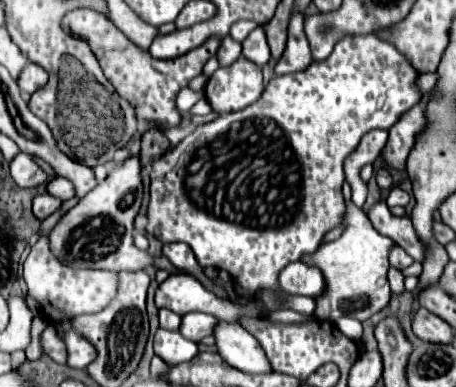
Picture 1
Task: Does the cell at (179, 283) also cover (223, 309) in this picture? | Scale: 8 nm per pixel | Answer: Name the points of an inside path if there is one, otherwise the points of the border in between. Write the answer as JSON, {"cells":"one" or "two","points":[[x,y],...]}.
{"cells":"one","points":[[201,303]]}

